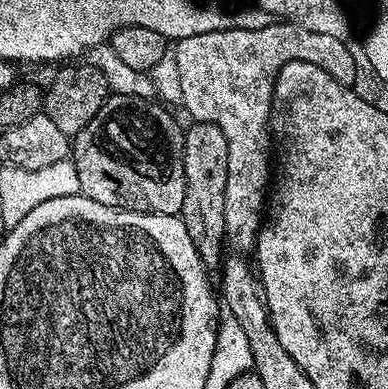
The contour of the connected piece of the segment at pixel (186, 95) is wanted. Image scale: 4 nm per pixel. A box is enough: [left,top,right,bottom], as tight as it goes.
[171,28,317,254]

